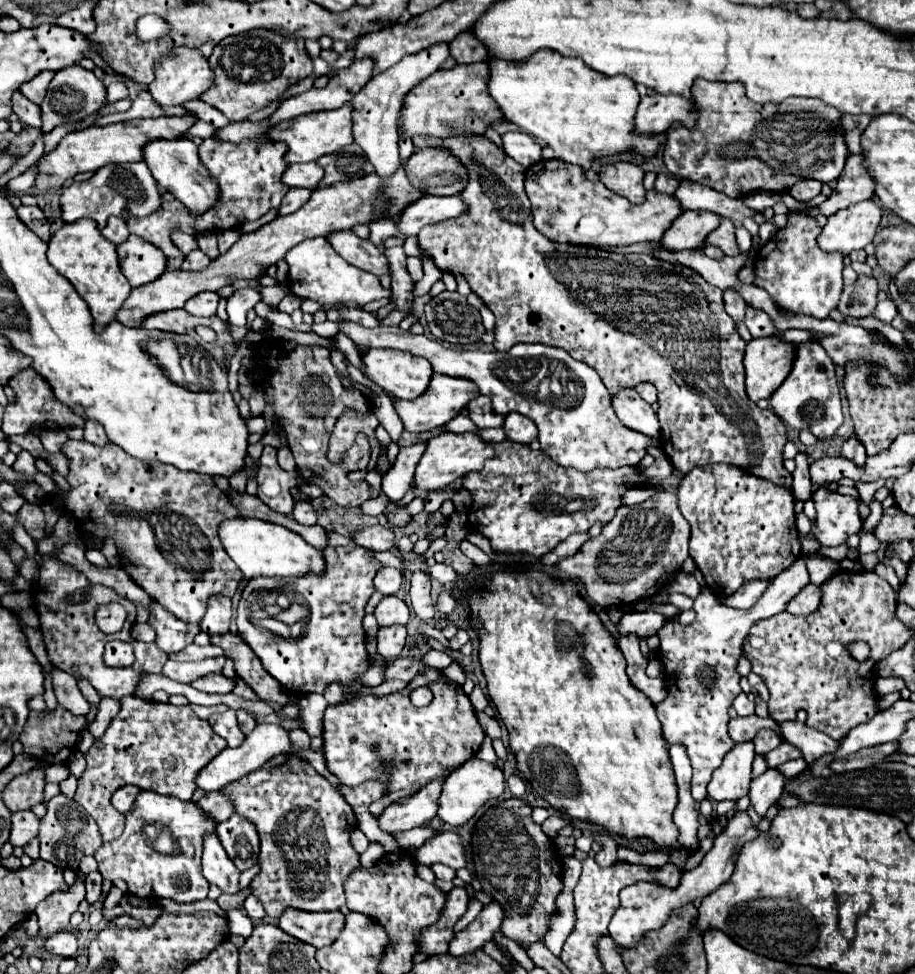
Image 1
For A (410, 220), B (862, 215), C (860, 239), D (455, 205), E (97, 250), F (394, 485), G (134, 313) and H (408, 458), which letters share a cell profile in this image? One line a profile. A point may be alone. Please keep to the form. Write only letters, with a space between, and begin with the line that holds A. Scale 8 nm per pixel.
A D
B C
E
F H
G

